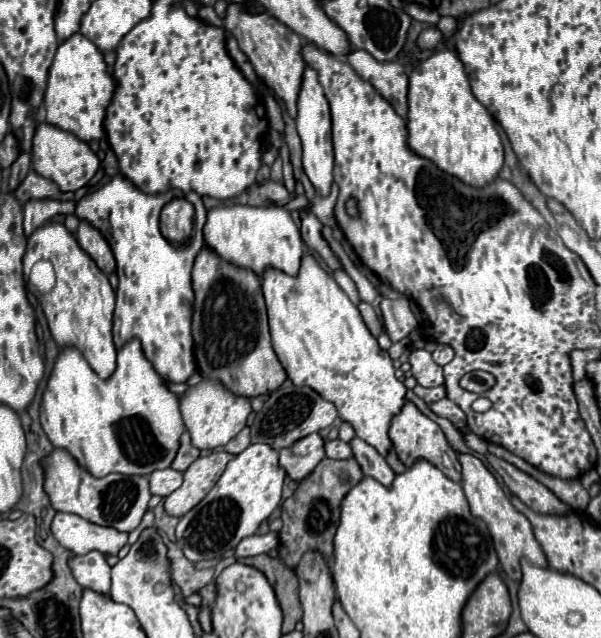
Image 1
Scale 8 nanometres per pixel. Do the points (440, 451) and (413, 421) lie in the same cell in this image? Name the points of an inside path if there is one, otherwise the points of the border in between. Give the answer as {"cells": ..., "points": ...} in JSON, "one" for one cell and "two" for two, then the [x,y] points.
{"cells":"one","points":[[416,451]]}

